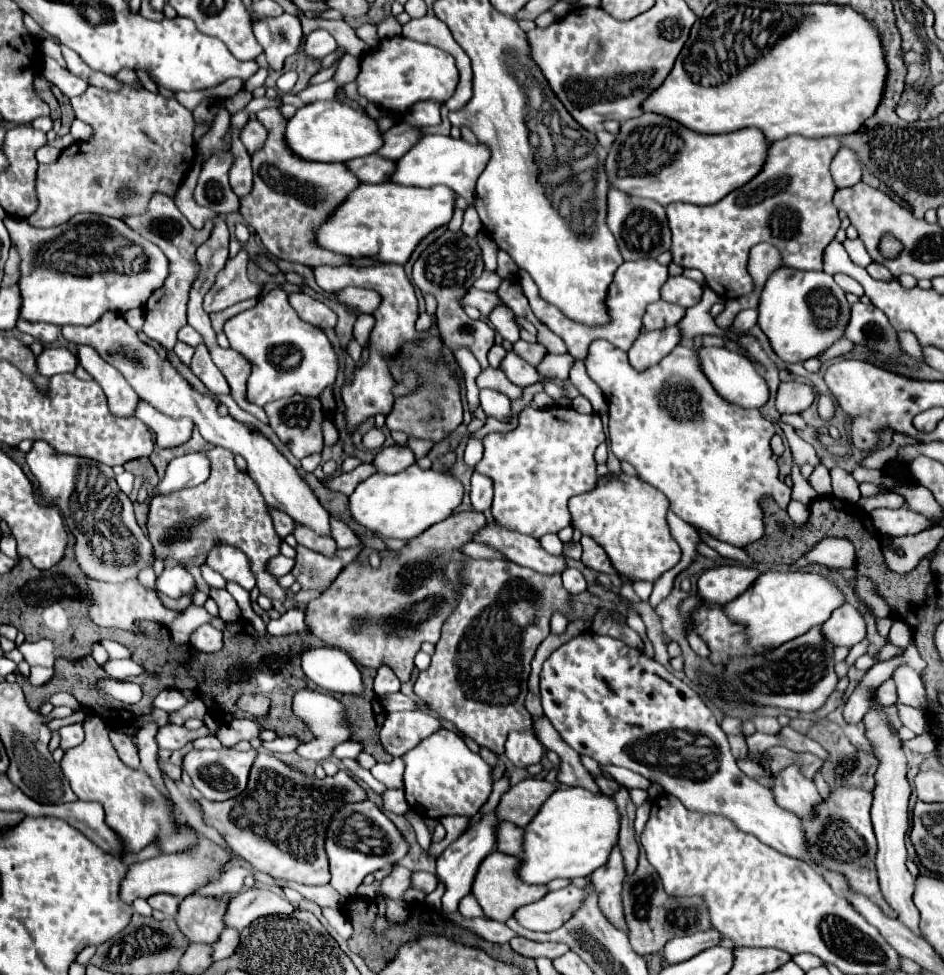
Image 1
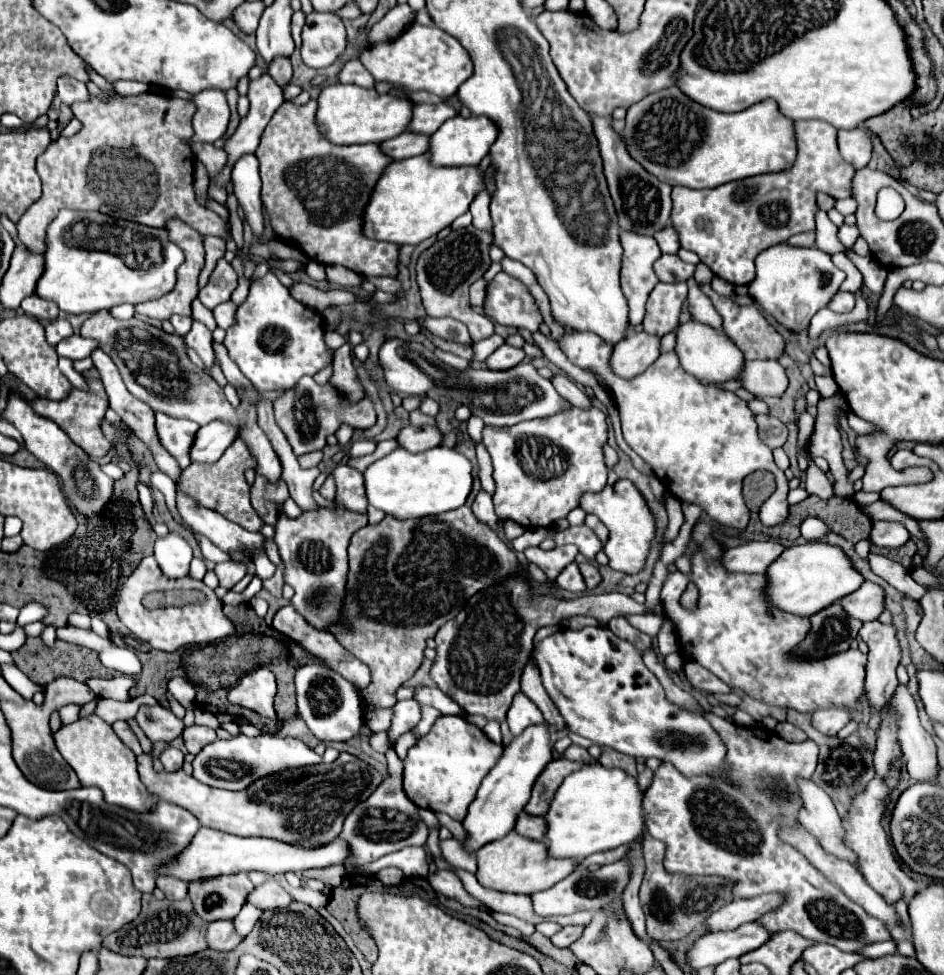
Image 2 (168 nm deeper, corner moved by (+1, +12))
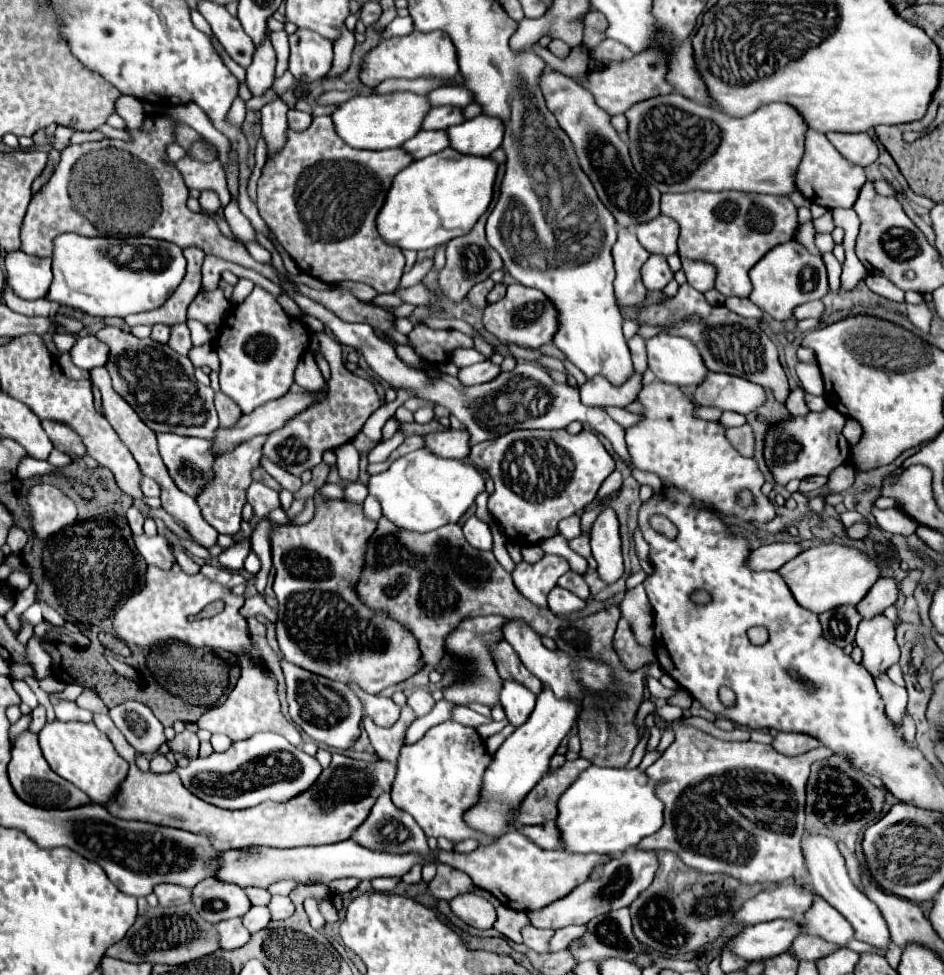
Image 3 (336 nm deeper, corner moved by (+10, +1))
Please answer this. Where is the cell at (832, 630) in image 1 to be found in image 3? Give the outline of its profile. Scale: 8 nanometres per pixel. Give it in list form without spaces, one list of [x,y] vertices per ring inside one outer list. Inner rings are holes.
[[[879,578],[867,596],[857,604],[857,610],[863,618],[873,618],[875,614],[881,614],[887,606],[895,604],[899,596],[899,582],[895,578]]]

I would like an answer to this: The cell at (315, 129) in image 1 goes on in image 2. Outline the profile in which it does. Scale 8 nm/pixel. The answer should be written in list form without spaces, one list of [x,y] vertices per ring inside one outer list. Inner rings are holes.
[[[328,85],[320,89],[316,125],[322,137],[328,137],[334,145],[360,145],[380,143],[406,131],[412,117],[414,103],[408,99],[396,99],[390,95],[378,95],[374,89],[362,89],[358,85]]]

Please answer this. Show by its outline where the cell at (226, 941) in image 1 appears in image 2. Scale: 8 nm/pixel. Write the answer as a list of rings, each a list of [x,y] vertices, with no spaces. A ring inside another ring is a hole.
[[[246,903],[244,907],[242,907],[242,911],[238,913],[238,917],[234,919],[234,929],[236,929],[236,933],[240,935],[240,937],[246,937],[250,931],[252,931],[252,927],[254,927],[254,923],[260,919],[260,909],[256,909],[254,905],[250,905],[250,903]]]

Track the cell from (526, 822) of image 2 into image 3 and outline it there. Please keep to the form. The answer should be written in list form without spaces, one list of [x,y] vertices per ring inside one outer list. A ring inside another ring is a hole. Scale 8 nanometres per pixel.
[[[541,824],[541,826],[521,826],[521,834],[529,836],[537,846],[545,850],[561,850],[561,834],[557,832],[557,824]]]

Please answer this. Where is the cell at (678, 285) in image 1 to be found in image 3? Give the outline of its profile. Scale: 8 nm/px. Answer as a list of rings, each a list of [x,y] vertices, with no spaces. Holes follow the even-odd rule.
[[[651,254],[641,268],[641,278],[647,290],[663,290],[669,280],[673,280],[673,272],[667,264],[667,258],[661,254]]]

